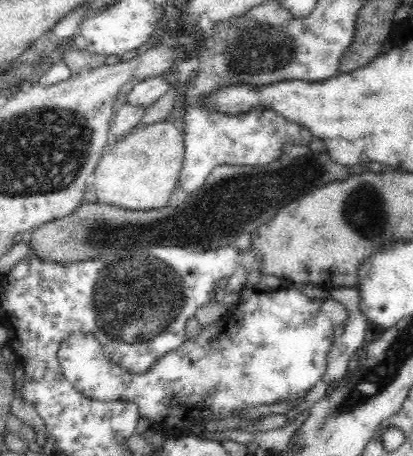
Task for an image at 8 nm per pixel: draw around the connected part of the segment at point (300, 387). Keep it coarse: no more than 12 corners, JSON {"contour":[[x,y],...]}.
{"contour":[[265,276],[130,375],[95,336],[58,349],[96,401],[166,439],[297,402],[338,342],[322,300]]}

